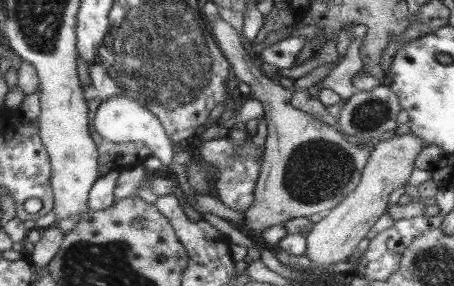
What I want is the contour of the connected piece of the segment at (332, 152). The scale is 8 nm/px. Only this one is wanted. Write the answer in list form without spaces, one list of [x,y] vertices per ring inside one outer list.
[[[221,18],[211,22],[213,37],[216,37],[217,45],[220,45],[221,53],[228,58],[229,65],[232,65],[233,75],[242,85],[250,88],[252,99],[259,101],[262,105],[262,117],[266,121],[266,140],[264,141],[264,155],[262,155],[262,165],[260,175],[256,181],[254,190],[255,199],[251,207],[242,212],[244,227],[242,230],[249,231],[250,235],[260,235],[264,229],[272,225],[279,225],[288,219],[296,217],[309,217],[313,213],[327,213],[331,208],[335,208],[345,196],[349,195],[360,181],[360,173],[364,168],[368,155],[373,149],[373,143],[355,146],[345,139],[337,128],[330,127],[317,118],[312,118],[301,110],[290,105],[291,91],[284,89],[281,85],[266,76],[265,72],[251,62],[249,58],[250,49],[242,44],[241,36],[235,32],[232,26],[224,22]]]

